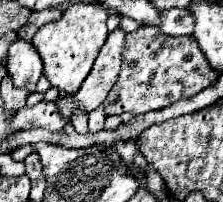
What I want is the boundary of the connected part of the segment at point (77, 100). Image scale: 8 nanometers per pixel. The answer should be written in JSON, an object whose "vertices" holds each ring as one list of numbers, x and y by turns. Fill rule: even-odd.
{"vertices":[[121,28,111,32,95,60,91,74,87,76,87,80,83,82,79,92,57,100,57,108,65,120,71,120,75,110,83,110,87,114,93,112,107,98,109,90,113,88,113,84,119,76,123,40,125,40,125,32]]}

